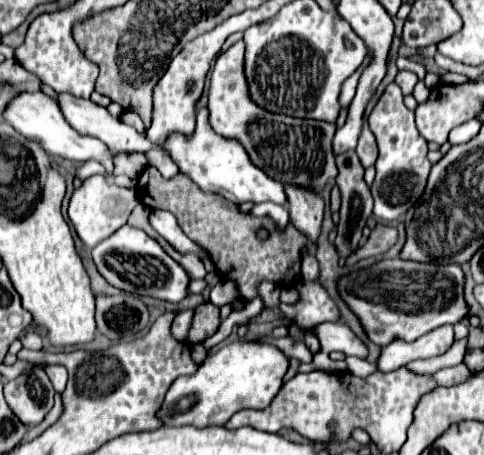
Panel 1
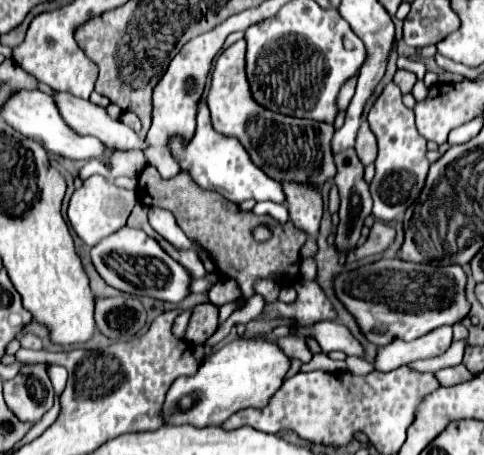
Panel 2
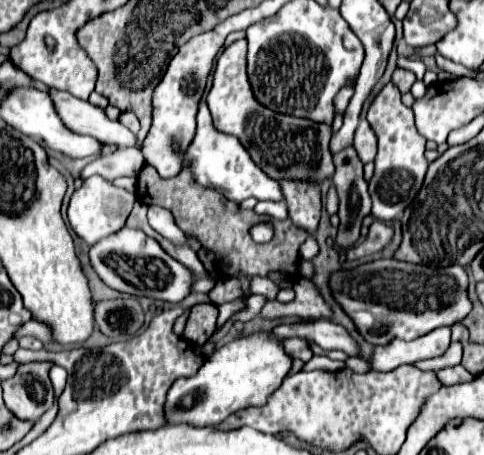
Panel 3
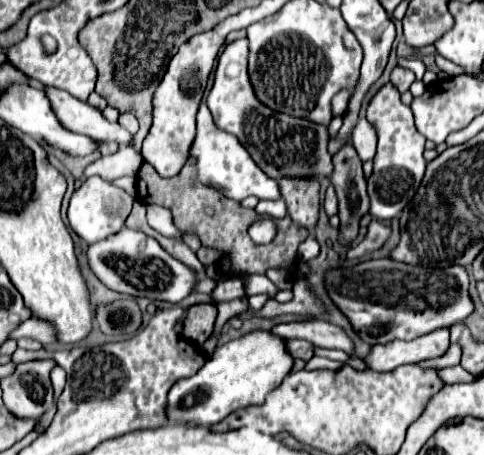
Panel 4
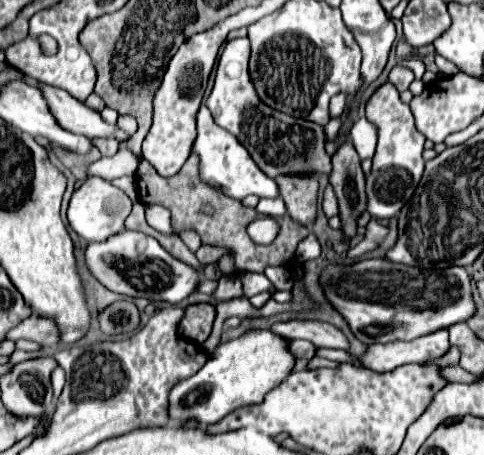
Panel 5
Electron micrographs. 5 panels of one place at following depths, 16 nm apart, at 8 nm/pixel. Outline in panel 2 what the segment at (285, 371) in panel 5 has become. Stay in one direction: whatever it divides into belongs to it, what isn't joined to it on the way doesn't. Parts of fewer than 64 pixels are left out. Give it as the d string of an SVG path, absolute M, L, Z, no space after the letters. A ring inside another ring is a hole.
M262 336L234 340L210 354L194 376L182 376L170 386L160 416L166 426L222 426L238 410L268 406L270 398L282 386L288 368L290 360L286 354Z

